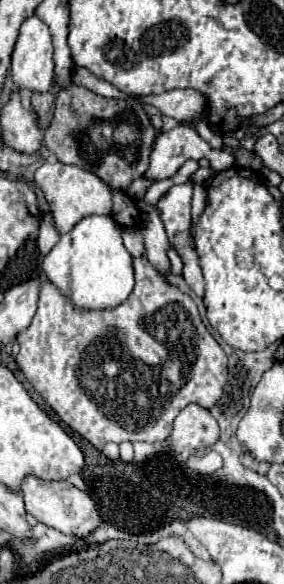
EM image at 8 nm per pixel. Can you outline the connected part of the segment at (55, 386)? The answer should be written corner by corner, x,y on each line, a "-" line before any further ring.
134,258
136,286
122,306
112,310
84,312
78,310
60,290
48,282
40,282
38,310
30,326
16,338
20,352
18,368
24,372
34,390
58,414
58,418
76,430
82,438
102,450
108,442
160,442
172,432
172,422
188,404
212,408
228,380
228,358
220,344
204,328
198,308
188,294
168,284
154,266
142,258

